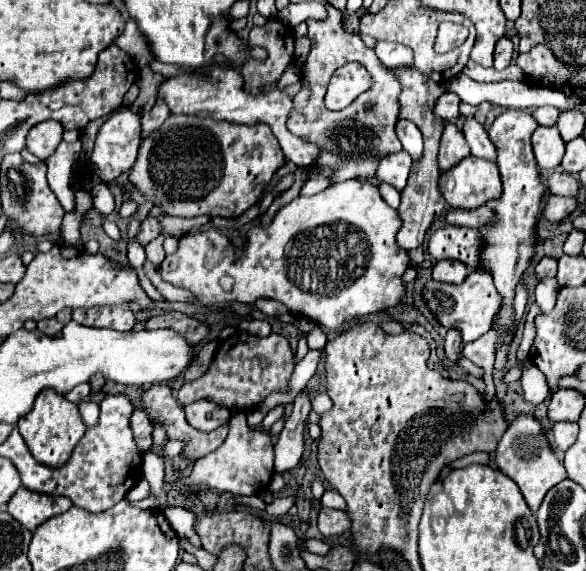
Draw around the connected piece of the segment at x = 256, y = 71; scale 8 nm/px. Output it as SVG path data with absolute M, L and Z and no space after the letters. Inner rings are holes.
M270 19L262 27L252 27L248 37L250 47L266 49L268 57L264 61L248 61L240 67L246 89L252 93L274 85L288 63L294 59L294 37L292 29L280 25L278 19Z

